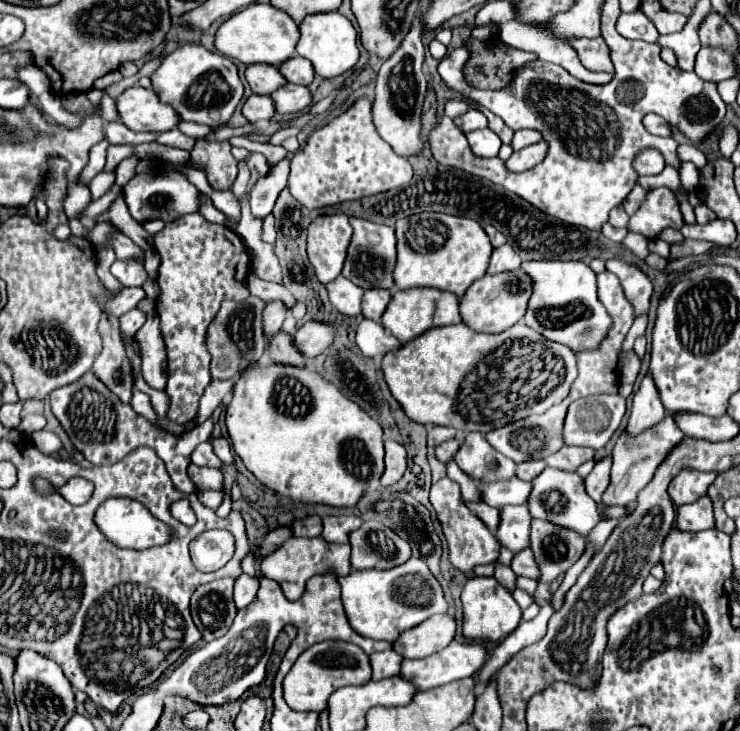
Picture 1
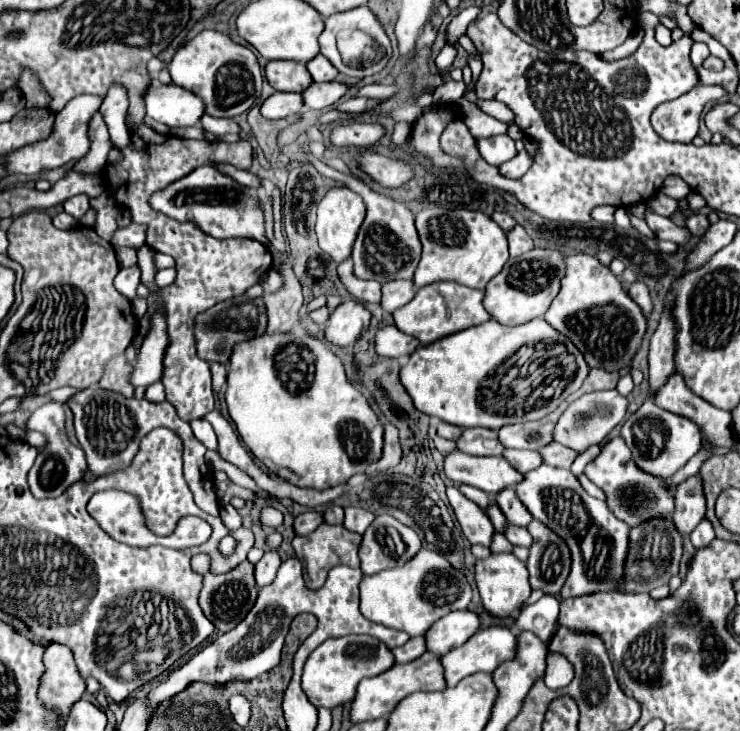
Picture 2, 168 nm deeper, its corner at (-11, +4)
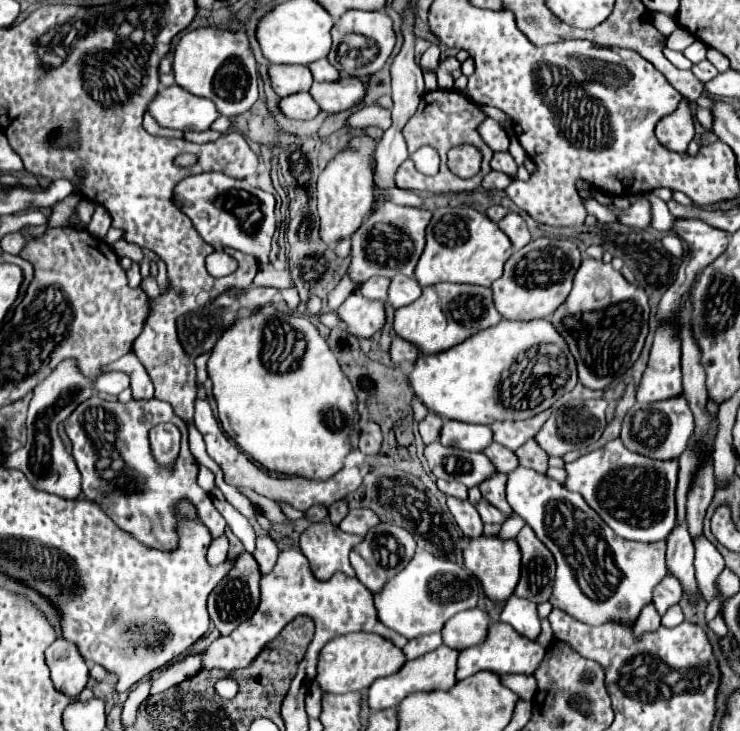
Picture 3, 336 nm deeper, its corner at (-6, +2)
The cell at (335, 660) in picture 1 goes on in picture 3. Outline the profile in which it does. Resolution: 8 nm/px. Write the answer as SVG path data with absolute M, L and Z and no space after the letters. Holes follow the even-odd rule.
M349 633L349 635L333 639L331 643L323 647L315 681L321 685L321 689L331 691L331 693L367 691L375 679L397 673L405 661L407 659L403 651L385 637L375 635L375 633Z

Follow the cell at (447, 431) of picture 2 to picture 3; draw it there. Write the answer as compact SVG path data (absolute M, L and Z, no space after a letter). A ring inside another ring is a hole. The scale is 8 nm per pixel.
M427 413L427 417L423 421L419 421L419 433L423 443L427 445L429 441L439 439L439 425L443 425L443 419L437 413Z

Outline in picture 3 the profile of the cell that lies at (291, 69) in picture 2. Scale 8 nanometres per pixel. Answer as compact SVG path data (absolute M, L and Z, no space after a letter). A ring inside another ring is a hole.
M271 65L269 75L271 75L273 89L279 97L309 91L313 83L313 75L309 67L303 65Z

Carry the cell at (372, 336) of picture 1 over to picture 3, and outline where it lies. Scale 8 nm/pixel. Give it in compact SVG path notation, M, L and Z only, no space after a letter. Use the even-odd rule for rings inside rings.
M395 337L395 341L391 343L391 351L389 353L391 353L391 359L395 363L415 363L421 351L419 351L419 347L407 343L405 339Z

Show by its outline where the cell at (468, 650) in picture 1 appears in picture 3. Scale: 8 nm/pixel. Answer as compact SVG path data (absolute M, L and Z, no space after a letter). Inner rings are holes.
M499 621L499 623L491 625L485 643L461 651L459 663L457 663L457 679L461 681L461 679L465 679L465 677L469 677L477 671L493 671L493 673L499 673L499 675L507 675L507 673L533 675L535 669L541 665L541 661L545 657L545 651L547 649L543 645L539 645L535 641L529 641L527 637L519 635L511 625Z

